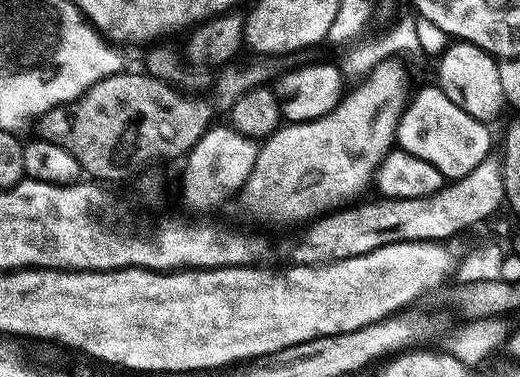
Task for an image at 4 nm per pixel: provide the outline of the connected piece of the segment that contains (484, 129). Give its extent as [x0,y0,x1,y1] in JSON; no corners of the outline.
[395,86,493,182]

